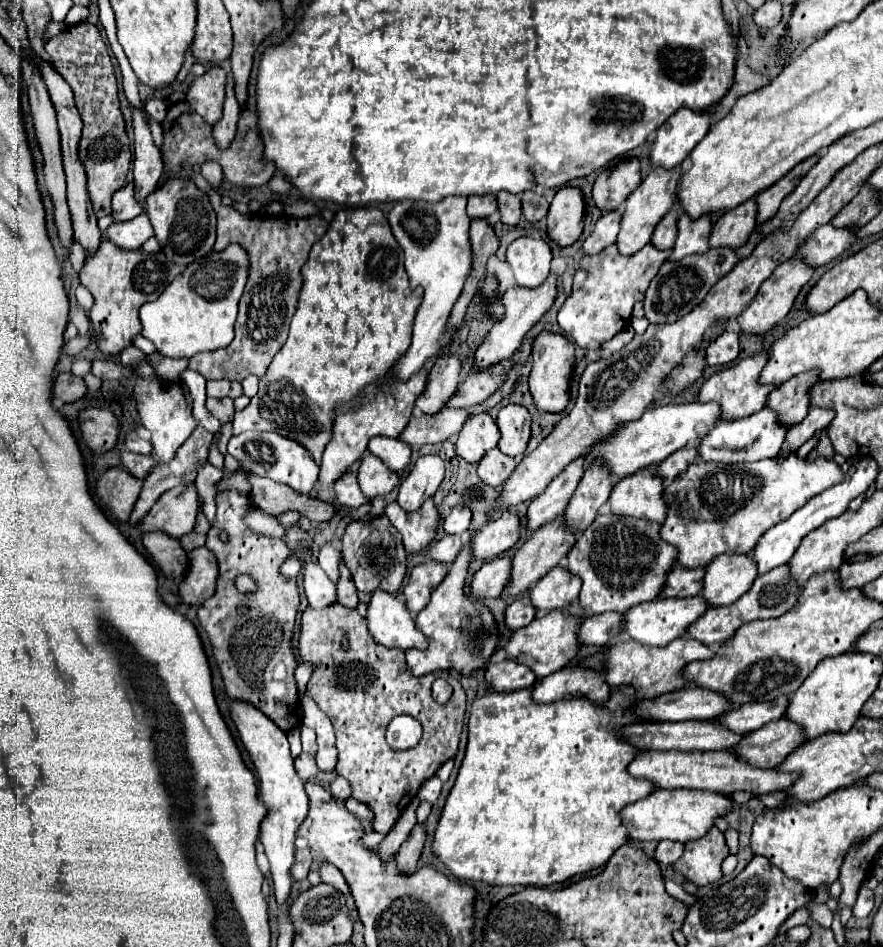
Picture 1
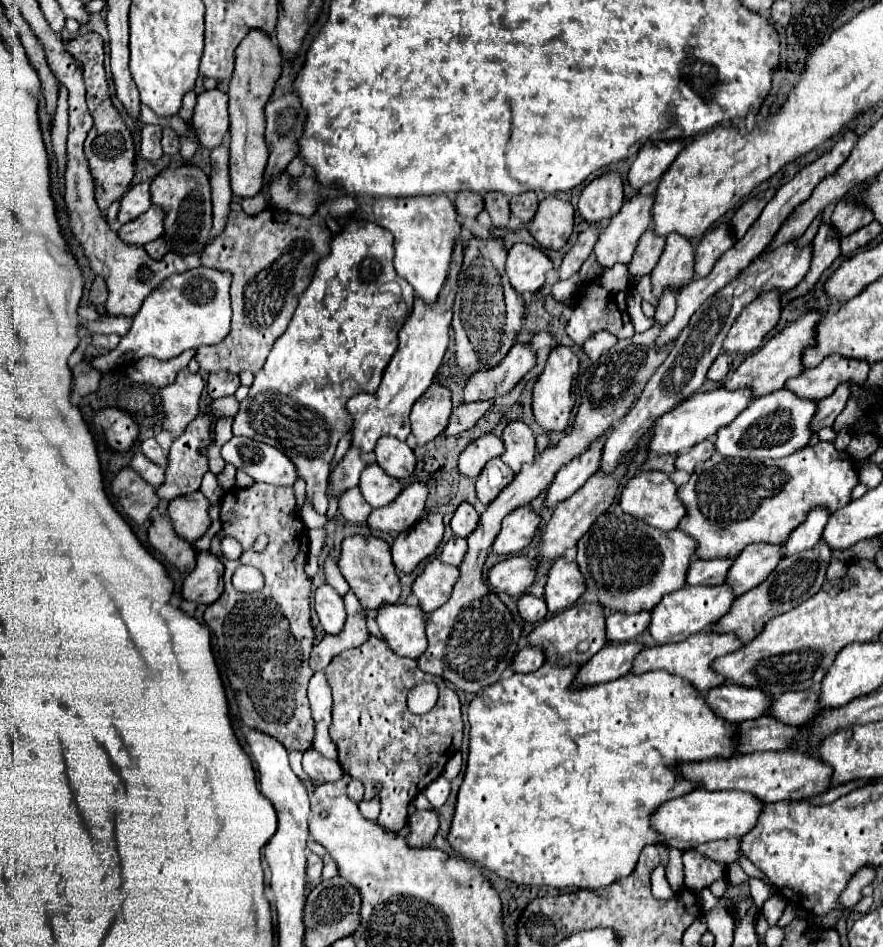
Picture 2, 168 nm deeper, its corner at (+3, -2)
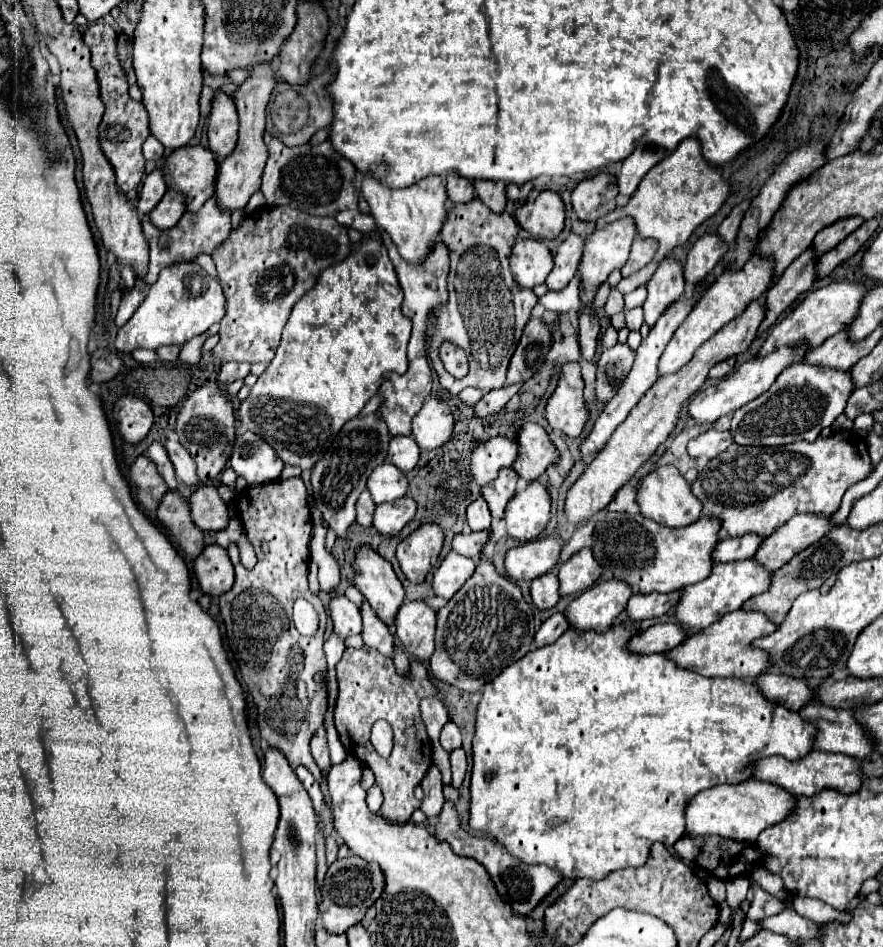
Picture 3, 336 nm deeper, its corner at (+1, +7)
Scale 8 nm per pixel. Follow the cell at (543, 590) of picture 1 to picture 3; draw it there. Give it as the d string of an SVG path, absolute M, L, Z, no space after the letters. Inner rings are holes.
M584 547L582 551L574 553L558 571L560 579L560 595L582 593L590 589L598 577L602 575L602 565L594 559L592 549Z

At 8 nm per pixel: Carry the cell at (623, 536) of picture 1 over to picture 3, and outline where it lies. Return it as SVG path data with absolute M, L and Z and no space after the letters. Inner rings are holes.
M608 513L596 523L592 551L614 579L622 579L630 583L630 587L638 587L640 593L672 593L710 575L714 565L712 551L720 541L718 531L720 519L714 515L702 515L696 523L682 529L670 529L642 515Z

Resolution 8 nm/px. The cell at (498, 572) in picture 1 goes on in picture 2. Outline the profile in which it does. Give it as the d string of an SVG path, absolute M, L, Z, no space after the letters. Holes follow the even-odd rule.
M512 556L488 570L488 584L496 592L520 596L534 582L534 562L528 556Z

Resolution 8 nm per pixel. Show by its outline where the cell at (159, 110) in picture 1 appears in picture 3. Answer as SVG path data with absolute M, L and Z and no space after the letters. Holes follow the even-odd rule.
M152 135L144 143L144 157L146 161L160 161L164 157L164 147Z

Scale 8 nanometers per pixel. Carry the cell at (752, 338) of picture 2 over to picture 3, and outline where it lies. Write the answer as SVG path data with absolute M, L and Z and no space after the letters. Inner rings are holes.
M752 301L744 313L740 313L736 319L726 323L714 337L710 337L702 347L698 347L698 351L694 353L688 365L684 365L678 373L658 377L658 381L638 401L638 407L630 411L622 427L614 431L614 435L610 437L606 447L600 451L600 455L592 461L592 465L588 465L582 477L570 487L568 497L566 497L566 515L572 523L588 521L596 511L604 509L610 503L614 493L654 455L658 445L662 445L668 439L668 435L674 431L680 419L682 405L702 387L702 383L708 377L708 371L716 363L726 361L734 355L740 355L750 347L762 319L764 319L762 303Z

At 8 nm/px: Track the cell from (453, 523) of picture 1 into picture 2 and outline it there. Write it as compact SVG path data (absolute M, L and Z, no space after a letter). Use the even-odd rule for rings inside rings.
M462 502L452 516L452 522L450 522L454 534L460 538L466 538L476 528L476 524L478 524L478 512L474 510L472 504Z

